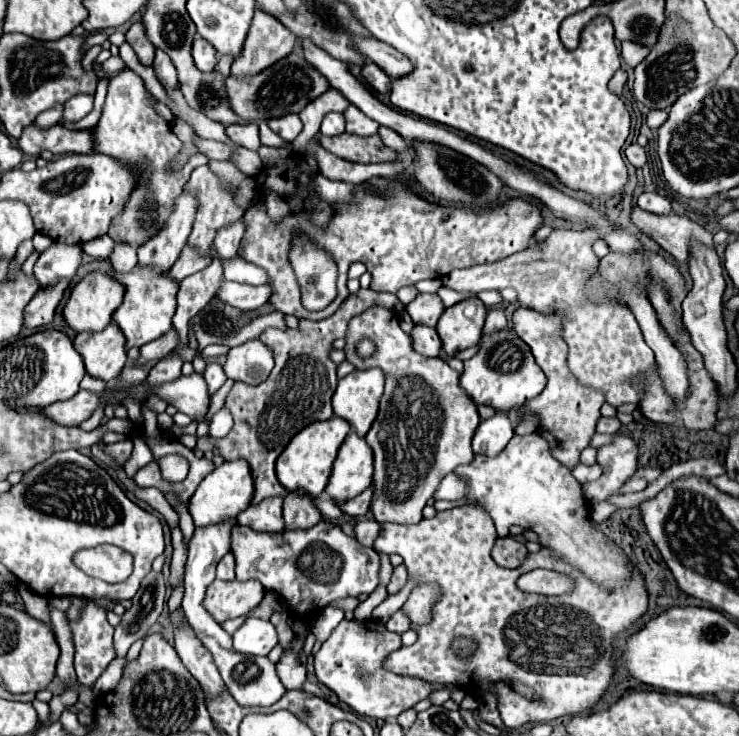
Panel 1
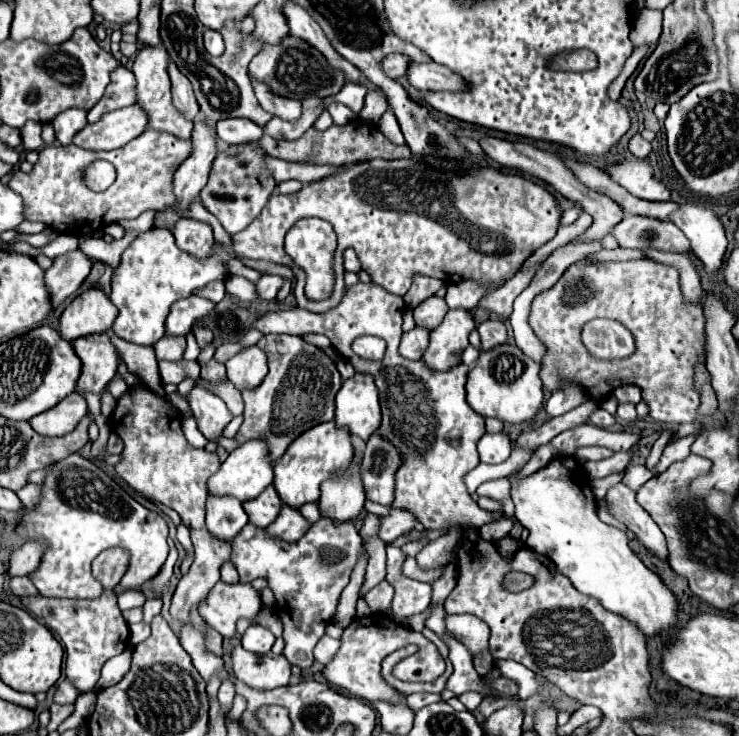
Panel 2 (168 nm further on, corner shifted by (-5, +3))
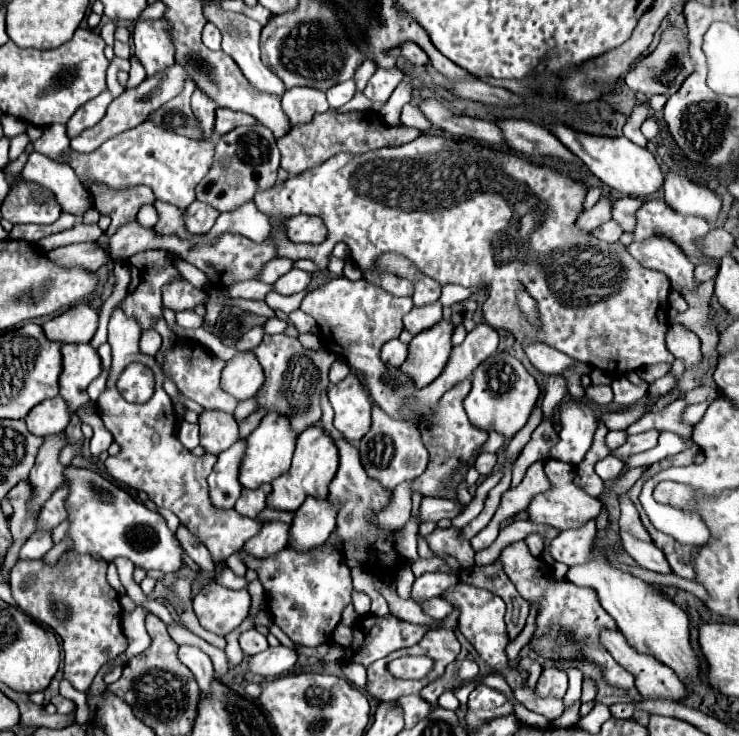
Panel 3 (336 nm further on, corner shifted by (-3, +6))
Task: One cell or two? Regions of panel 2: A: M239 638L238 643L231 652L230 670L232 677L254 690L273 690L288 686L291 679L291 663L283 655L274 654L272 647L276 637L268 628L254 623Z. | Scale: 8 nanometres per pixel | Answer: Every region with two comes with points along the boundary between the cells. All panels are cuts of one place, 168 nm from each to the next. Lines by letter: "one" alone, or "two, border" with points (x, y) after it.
A: two, border (238, 643), (254, 653), (267, 653), (271, 651)

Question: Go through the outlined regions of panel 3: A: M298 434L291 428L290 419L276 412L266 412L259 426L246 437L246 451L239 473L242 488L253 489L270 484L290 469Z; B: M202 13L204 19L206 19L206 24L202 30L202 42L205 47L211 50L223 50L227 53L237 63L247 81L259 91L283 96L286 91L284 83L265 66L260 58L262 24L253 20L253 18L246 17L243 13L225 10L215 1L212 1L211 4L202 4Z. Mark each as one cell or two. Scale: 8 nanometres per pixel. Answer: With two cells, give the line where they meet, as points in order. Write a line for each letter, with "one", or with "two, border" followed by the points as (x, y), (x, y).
A: one
B: two, border (206, 22), (210, 22), (220, 32), (222, 49)

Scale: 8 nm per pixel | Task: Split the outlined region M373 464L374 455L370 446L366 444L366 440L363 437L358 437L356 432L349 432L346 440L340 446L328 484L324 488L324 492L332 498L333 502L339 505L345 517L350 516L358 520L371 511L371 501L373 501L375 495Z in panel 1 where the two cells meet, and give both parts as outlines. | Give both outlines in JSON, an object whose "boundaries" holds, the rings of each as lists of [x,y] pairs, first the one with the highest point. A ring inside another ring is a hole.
{"boundaries":[[[[349,432],[342,442],[324,492],[336,504],[353,499],[373,484],[374,455],[363,437]]],[[[372,484],[353,499],[339,504],[339,507],[344,512],[345,517],[350,516],[357,520],[362,519],[364,515],[371,511],[371,501],[373,501],[374,495],[375,488]]]]}

